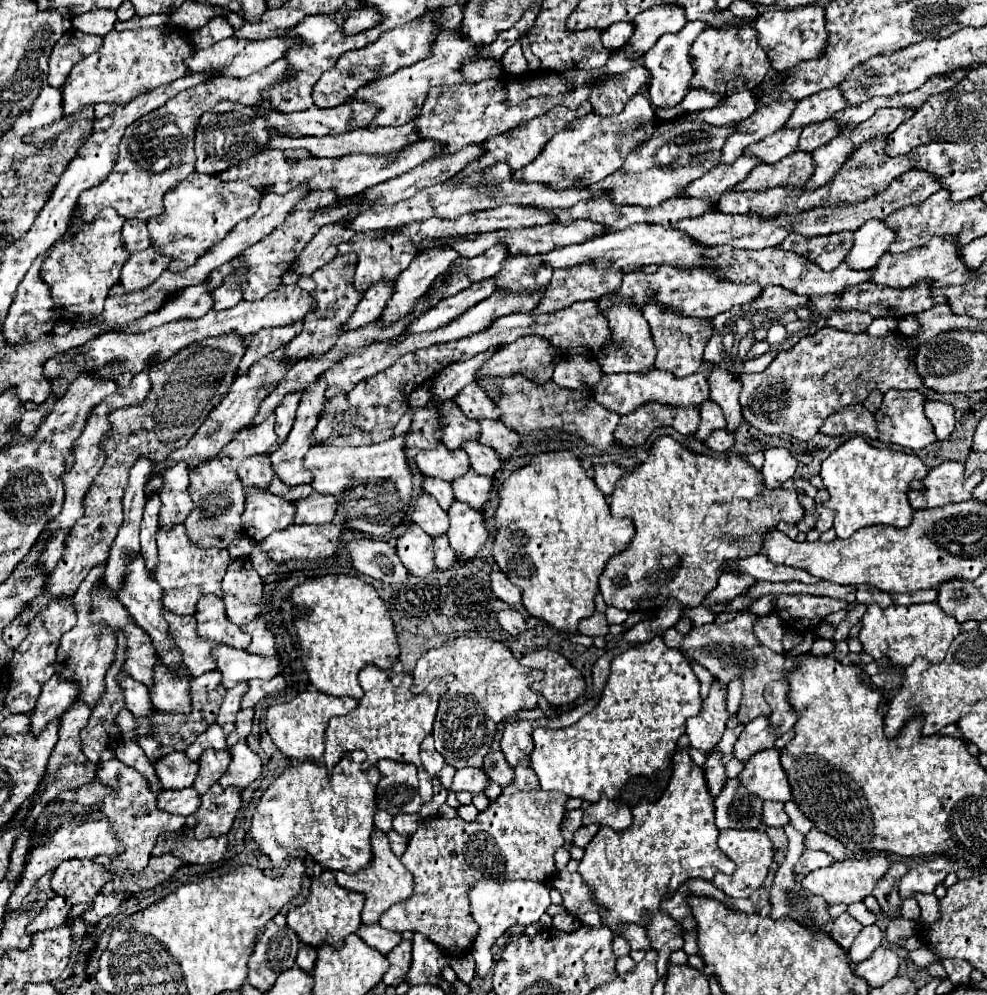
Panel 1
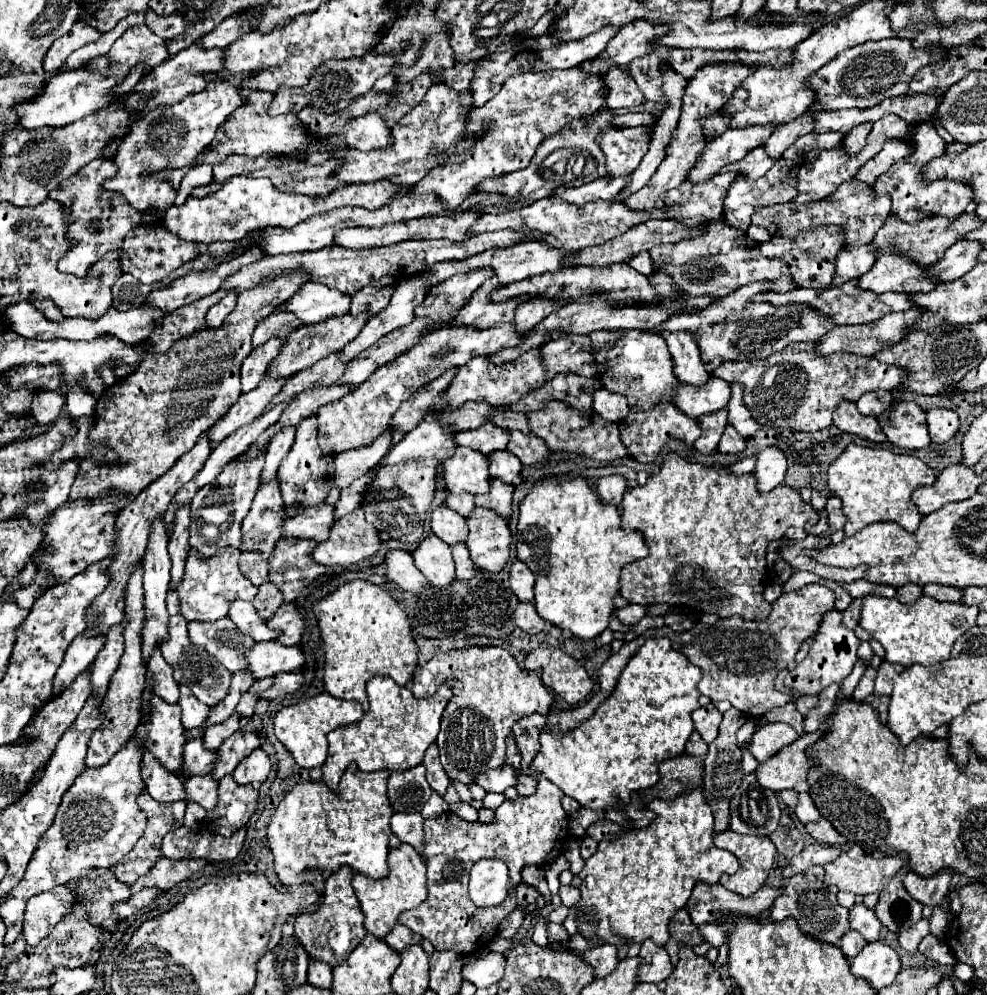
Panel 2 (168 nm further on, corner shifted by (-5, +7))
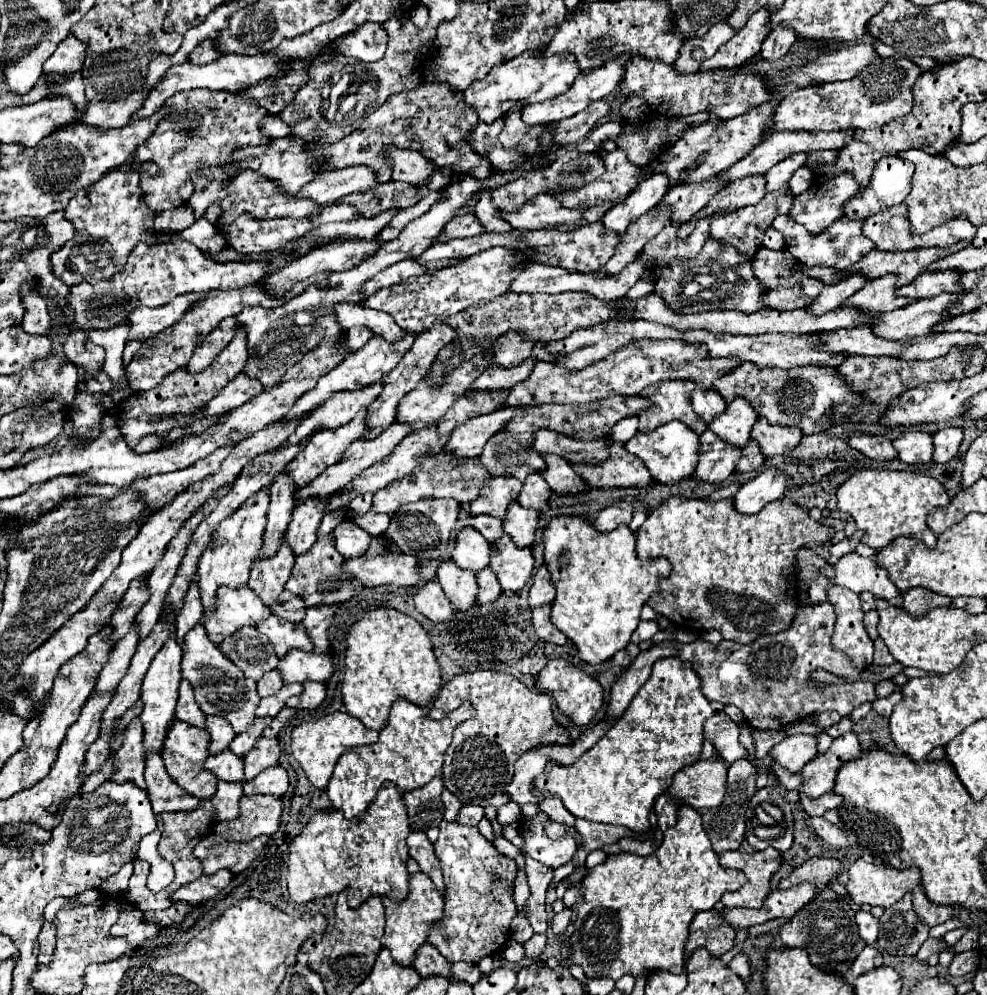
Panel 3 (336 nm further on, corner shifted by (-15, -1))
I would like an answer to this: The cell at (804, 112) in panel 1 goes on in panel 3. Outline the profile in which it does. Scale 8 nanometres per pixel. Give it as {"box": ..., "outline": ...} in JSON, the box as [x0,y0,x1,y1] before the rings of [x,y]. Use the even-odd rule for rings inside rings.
{"box":[765,154,805,192],"outline":[[[791,154],[791,158],[785,158],[783,162],[775,164],[765,176],[767,176],[767,192],[775,192],[781,186],[789,182],[789,178],[805,164],[805,158],[801,154]]]}

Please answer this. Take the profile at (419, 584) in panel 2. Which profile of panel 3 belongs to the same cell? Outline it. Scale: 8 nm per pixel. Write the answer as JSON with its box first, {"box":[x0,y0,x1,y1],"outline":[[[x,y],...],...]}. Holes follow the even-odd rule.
{"box":[413,580,455,622],"outline":[[[437,580],[423,582],[415,592],[413,600],[415,608],[433,622],[445,622],[455,614],[455,608],[451,606],[451,602],[447,602],[447,596],[443,594]]]}

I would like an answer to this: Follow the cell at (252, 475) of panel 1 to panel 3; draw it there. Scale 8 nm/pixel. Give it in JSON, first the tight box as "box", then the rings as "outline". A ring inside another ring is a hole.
{"box":[247,536,295,606],"outline":[[[283,536],[279,550],[271,558],[263,558],[261,552],[255,556],[247,586],[263,600],[265,606],[271,606],[277,600],[277,596],[283,592],[293,562],[295,554],[291,546],[287,546],[287,536]]]}

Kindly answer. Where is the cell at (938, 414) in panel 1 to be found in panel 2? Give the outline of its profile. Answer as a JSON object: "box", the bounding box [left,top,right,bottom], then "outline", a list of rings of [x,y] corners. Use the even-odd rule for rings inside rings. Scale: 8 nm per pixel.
{"box":[927,410,959,444],"outline":[[[929,410],[927,428],[933,444],[943,444],[959,430],[959,416],[953,410]]]}

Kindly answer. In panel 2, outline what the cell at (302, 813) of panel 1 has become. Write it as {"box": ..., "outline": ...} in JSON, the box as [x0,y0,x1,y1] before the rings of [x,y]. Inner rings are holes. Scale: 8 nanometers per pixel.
{"box":[267,766,393,886],"outline":[[[349,766],[339,782],[339,792],[329,790],[325,782],[297,784],[281,800],[267,828],[279,882],[291,886],[303,870],[337,872],[341,866],[351,866],[373,880],[385,878],[389,874],[389,818],[393,816],[387,798],[387,778],[387,770],[359,772],[357,766]]]}

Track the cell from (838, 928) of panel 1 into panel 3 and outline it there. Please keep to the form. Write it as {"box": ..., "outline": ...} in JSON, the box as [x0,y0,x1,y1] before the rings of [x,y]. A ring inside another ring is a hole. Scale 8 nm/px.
{"box":[851,946,883,978],"outline":[[[865,946],[865,950],[859,952],[859,956],[855,958],[855,962],[851,966],[851,978],[857,978],[859,974],[873,970],[873,968],[879,968],[879,966],[883,966],[881,952],[873,946]]]}

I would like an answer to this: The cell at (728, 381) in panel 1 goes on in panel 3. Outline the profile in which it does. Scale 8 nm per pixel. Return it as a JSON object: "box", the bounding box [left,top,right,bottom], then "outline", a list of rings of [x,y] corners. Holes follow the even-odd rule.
{"box":[751,416,801,456],"outline":[[[759,416],[751,430],[751,438],[759,442],[761,452],[765,456],[775,456],[795,448],[801,440],[801,432],[799,428],[781,428],[781,426],[773,428],[763,416]]]}

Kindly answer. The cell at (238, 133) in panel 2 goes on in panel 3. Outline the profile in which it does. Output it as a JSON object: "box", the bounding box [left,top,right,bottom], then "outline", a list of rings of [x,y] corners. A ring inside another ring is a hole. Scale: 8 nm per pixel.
{"box":[133,90,271,212],"outline":[[[187,90],[165,100],[163,106],[171,110],[157,124],[155,132],[137,148],[133,156],[133,168],[139,170],[139,164],[153,160],[159,164],[155,176],[145,176],[141,172],[141,190],[147,200],[147,206],[153,212],[163,212],[187,204],[191,198],[191,174],[203,170],[207,178],[219,178],[225,182],[237,176],[235,166],[231,166],[231,154],[241,146],[267,146],[271,138],[259,132],[259,124],[267,112],[255,102],[243,98],[243,94],[233,94],[225,90]]]}

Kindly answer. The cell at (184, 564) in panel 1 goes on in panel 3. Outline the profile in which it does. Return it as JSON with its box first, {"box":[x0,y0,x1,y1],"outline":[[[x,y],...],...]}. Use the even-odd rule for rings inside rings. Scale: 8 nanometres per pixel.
{"box":[201,584,271,644],"outline":[[[247,584],[239,588],[227,588],[221,586],[217,590],[215,610],[213,614],[205,614],[201,618],[201,624],[207,630],[207,636],[213,644],[219,644],[225,636],[233,634],[241,626],[253,626],[255,622],[267,618],[271,612],[261,602],[259,596],[249,590]]]}

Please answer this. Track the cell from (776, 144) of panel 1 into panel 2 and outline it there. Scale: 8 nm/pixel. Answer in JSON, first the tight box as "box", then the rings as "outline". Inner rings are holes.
{"box":[723,146,775,180],"outline":[[[757,146],[757,148],[753,148],[741,162],[735,162],[735,164],[731,164],[731,166],[725,166],[723,172],[735,172],[735,174],[747,178],[747,180],[757,180],[757,178],[761,178],[773,164],[775,164],[773,160],[765,158],[763,146],[761,146],[761,148]]]}

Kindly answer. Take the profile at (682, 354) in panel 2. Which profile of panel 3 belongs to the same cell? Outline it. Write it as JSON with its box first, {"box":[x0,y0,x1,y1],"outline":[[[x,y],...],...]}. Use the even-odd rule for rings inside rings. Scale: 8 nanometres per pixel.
{"box":[691,388,727,422],"outline":[[[695,388],[691,402],[693,402],[693,410],[705,422],[711,422],[713,416],[721,414],[727,406],[727,402],[723,402],[723,398],[719,398],[719,394],[715,394],[715,390],[705,390],[705,388]]]}

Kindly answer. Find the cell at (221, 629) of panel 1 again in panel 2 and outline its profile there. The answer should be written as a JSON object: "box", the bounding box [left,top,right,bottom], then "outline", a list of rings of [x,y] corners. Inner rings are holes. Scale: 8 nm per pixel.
{"box":[229,602,279,642],"outline":[[[233,602],[233,606],[229,608],[229,618],[239,626],[239,630],[243,634],[249,634],[251,638],[255,638],[257,642],[261,640],[277,640],[279,638],[279,630],[273,630],[267,626],[267,620],[263,620],[255,606],[251,602]]]}

